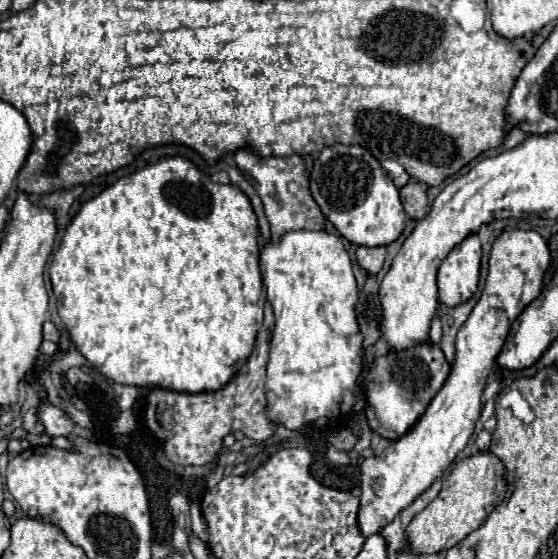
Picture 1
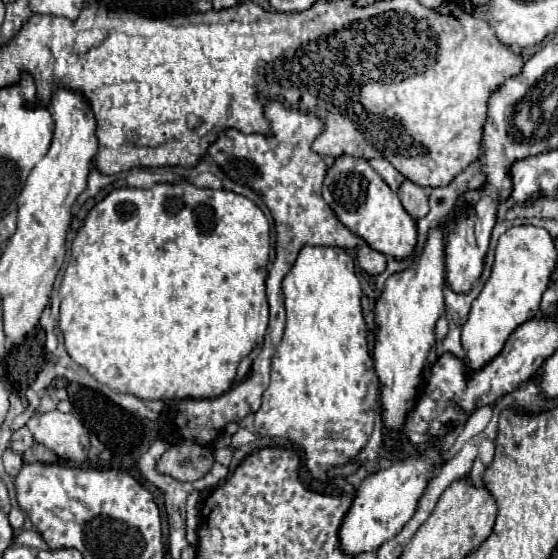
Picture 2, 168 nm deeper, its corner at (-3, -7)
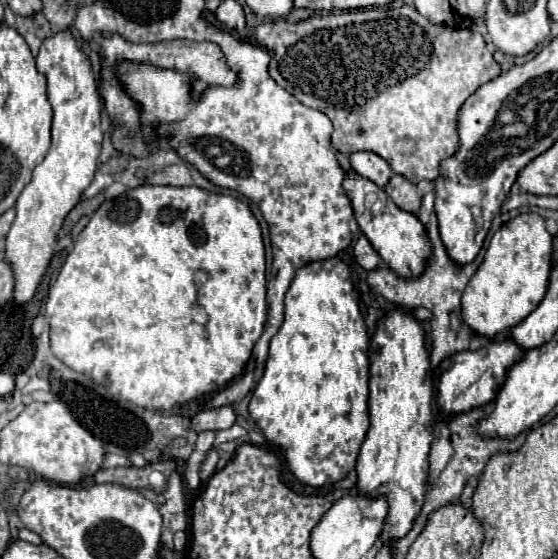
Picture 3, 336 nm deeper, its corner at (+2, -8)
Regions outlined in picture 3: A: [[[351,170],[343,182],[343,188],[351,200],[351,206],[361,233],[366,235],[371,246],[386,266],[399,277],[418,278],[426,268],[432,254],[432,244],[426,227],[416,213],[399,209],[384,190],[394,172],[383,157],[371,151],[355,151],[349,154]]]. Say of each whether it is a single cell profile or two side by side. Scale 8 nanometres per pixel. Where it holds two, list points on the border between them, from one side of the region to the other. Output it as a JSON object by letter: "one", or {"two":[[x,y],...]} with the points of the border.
{"A":{"two":[[351,170],[354,170],[364,178],[372,180],[383,188]]}}

